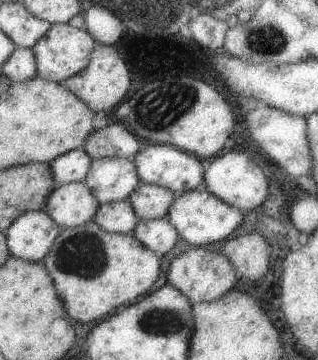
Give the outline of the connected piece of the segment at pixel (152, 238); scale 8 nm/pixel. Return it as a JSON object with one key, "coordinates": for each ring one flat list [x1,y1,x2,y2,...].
{"coordinates":[[160,218,160,220,138,220,138,224,132,230,132,234,138,238,140,244,144,244,146,248,150,248,158,256,166,254,170,248,174,248,174,244,180,242,180,234,170,224,168,218]]}

